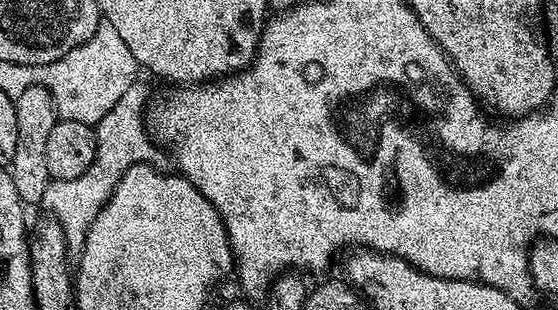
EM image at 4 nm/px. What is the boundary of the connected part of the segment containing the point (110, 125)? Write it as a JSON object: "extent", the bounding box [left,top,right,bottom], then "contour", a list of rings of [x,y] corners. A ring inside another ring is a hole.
{"extent":[42,82,169,249],"contour":[[[137,82],[125,90],[125,94],[99,124],[94,125],[97,154],[93,166],[81,176],[72,180],[52,180],[45,190],[42,202],[44,209],[48,208],[50,215],[61,226],[67,239],[68,249],[82,249],[87,241],[87,232],[93,226],[97,214],[107,204],[115,187],[121,182],[125,170],[134,164],[150,164],[163,166],[168,163],[169,156],[166,151],[149,135],[145,119],[145,109],[148,107],[147,88],[143,82]]]}

